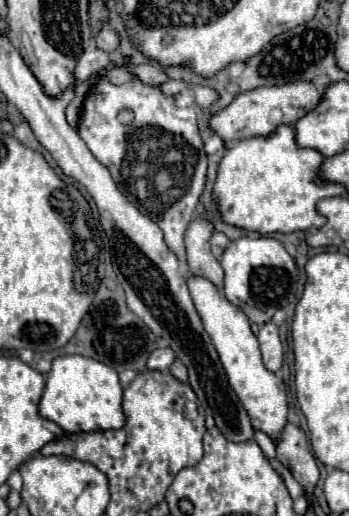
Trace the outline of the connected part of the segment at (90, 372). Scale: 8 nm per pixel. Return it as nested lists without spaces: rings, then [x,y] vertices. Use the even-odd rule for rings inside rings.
[[[58,356],[46,376],[42,394],[42,418],[56,422],[64,432],[120,430],[126,422],[122,412],[122,386],[116,370],[84,356]]]

